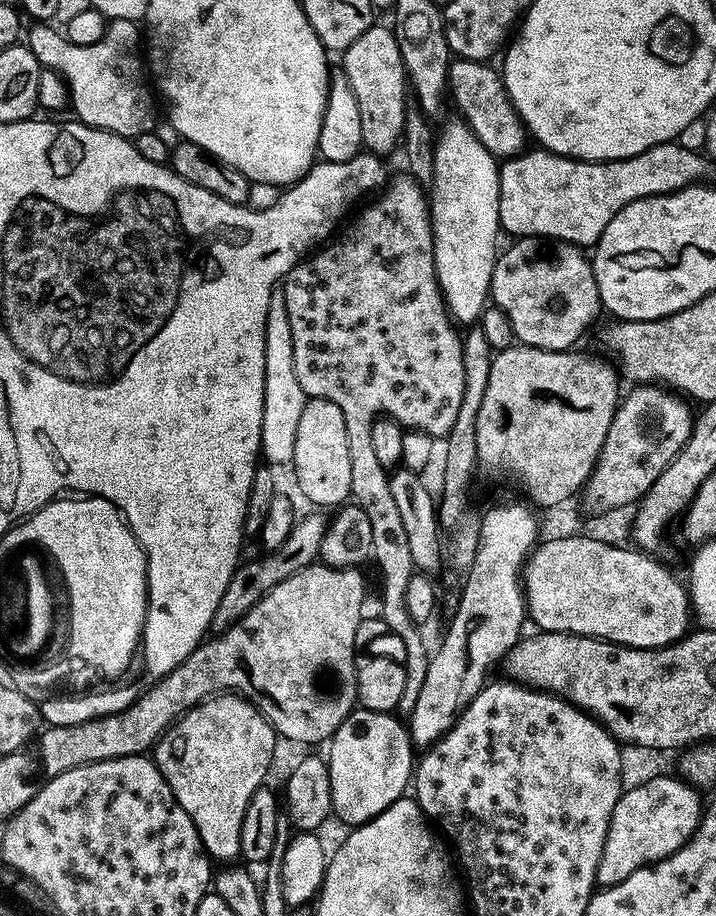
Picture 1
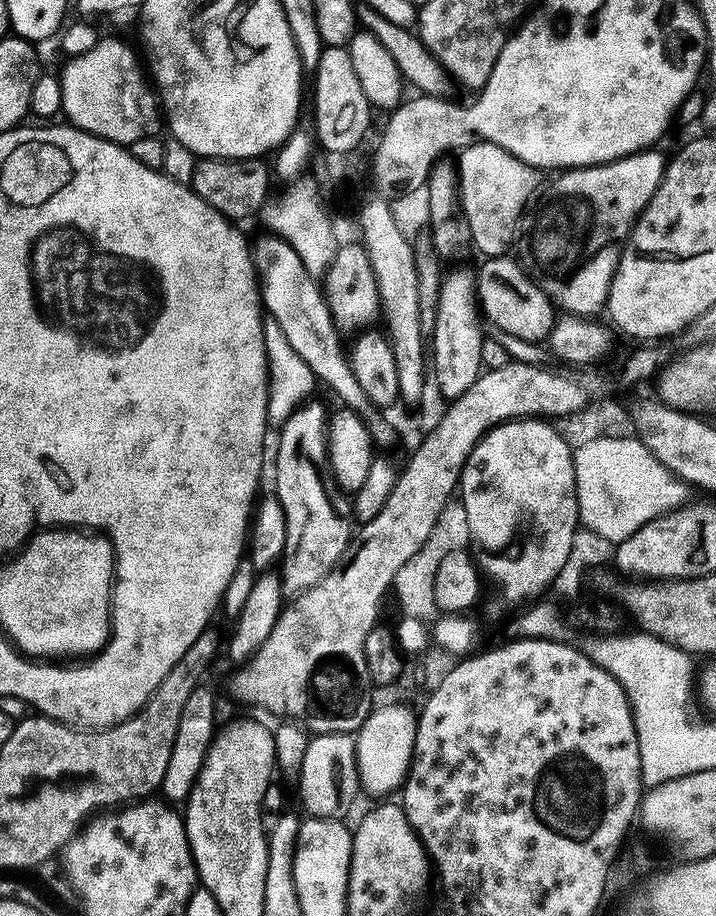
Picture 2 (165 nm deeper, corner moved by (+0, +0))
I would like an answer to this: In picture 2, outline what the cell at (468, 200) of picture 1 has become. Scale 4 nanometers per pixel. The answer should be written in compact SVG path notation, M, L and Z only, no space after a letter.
M448 272L440 283L436 325L430 337L430 360L432 364L436 363L434 383L441 388L445 398L462 395L480 377L482 342L486 339L486 332L480 329L480 320L477 281L473 273Z

